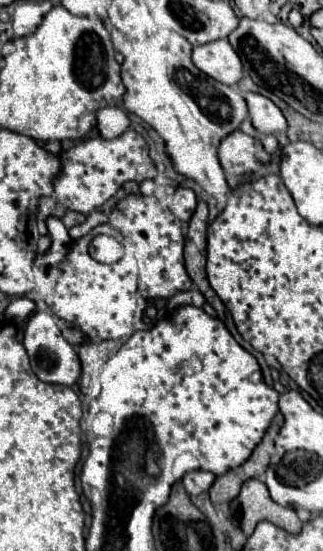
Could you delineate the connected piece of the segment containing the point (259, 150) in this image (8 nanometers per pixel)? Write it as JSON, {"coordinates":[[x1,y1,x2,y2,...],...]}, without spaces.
{"coordinates":[[236,130,220,142,218,160,226,174,242,176,248,172,266,172,270,154,262,148,256,136,248,136]]}

